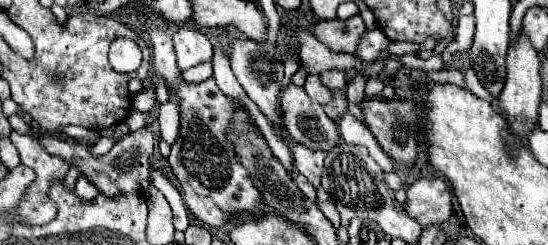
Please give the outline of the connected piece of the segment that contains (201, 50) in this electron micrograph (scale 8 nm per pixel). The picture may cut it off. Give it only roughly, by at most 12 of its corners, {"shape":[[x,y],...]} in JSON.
{"shape":[[181,26],[173,34],[181,70],[207,62],[207,36]]}

